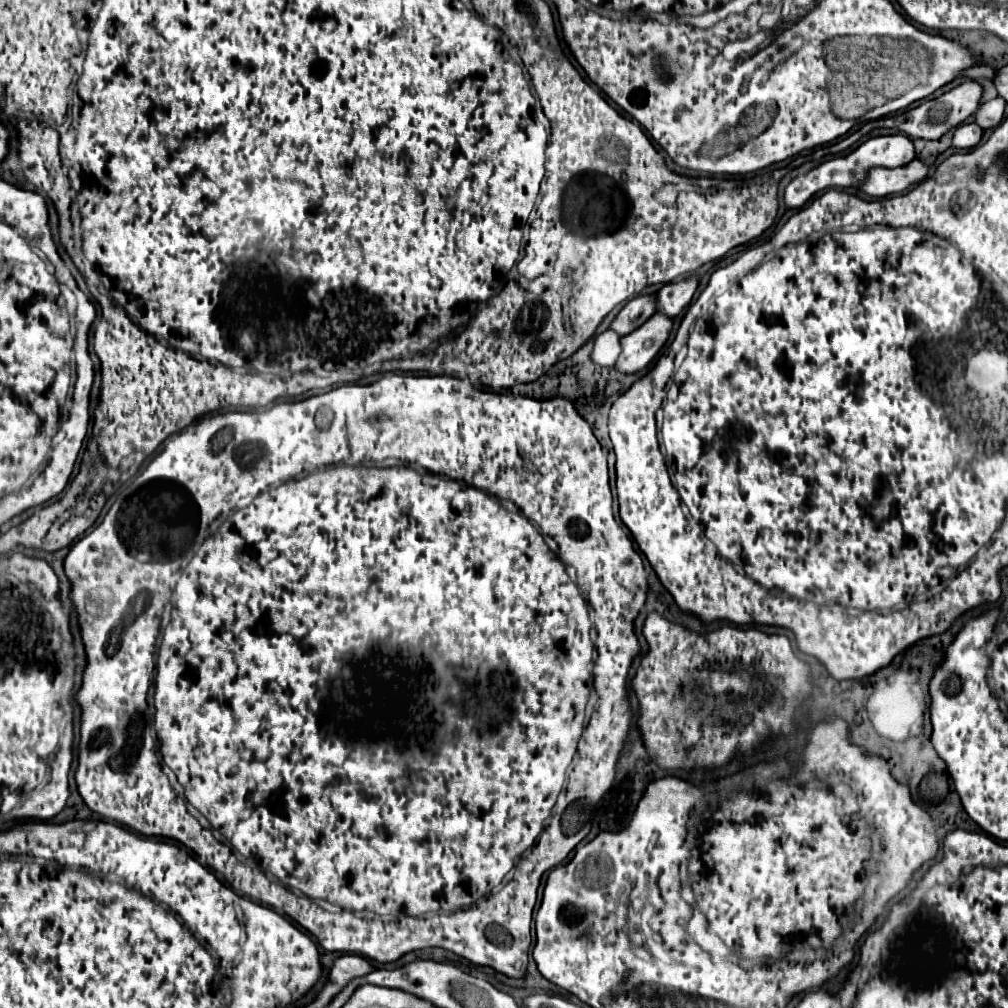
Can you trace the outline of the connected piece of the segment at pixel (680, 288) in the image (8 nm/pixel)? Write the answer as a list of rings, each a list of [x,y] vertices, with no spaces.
[[[687,277],[681,281],[667,283],[659,293],[657,293],[657,311],[665,311],[671,317],[679,315],[693,299],[693,293],[699,287],[699,277]]]

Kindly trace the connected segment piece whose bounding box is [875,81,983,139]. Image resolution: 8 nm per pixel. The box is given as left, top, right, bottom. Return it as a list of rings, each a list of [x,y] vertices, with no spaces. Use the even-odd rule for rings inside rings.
[[[965,81],[965,83],[957,85],[953,91],[947,91],[945,95],[941,95],[939,99],[927,99],[919,107],[913,107],[913,109],[909,109],[905,113],[877,119],[875,127],[891,127],[891,129],[895,129],[899,133],[905,133],[911,139],[939,139],[949,129],[955,129],[969,115],[975,113],[975,109],[979,107],[981,95],[983,95],[983,87],[977,81]]]

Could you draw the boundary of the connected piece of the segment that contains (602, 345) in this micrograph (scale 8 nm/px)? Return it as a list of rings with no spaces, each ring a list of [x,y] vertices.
[[[613,329],[597,335],[595,349],[593,349],[593,361],[599,365],[615,365],[617,357],[621,353],[621,335]]]

